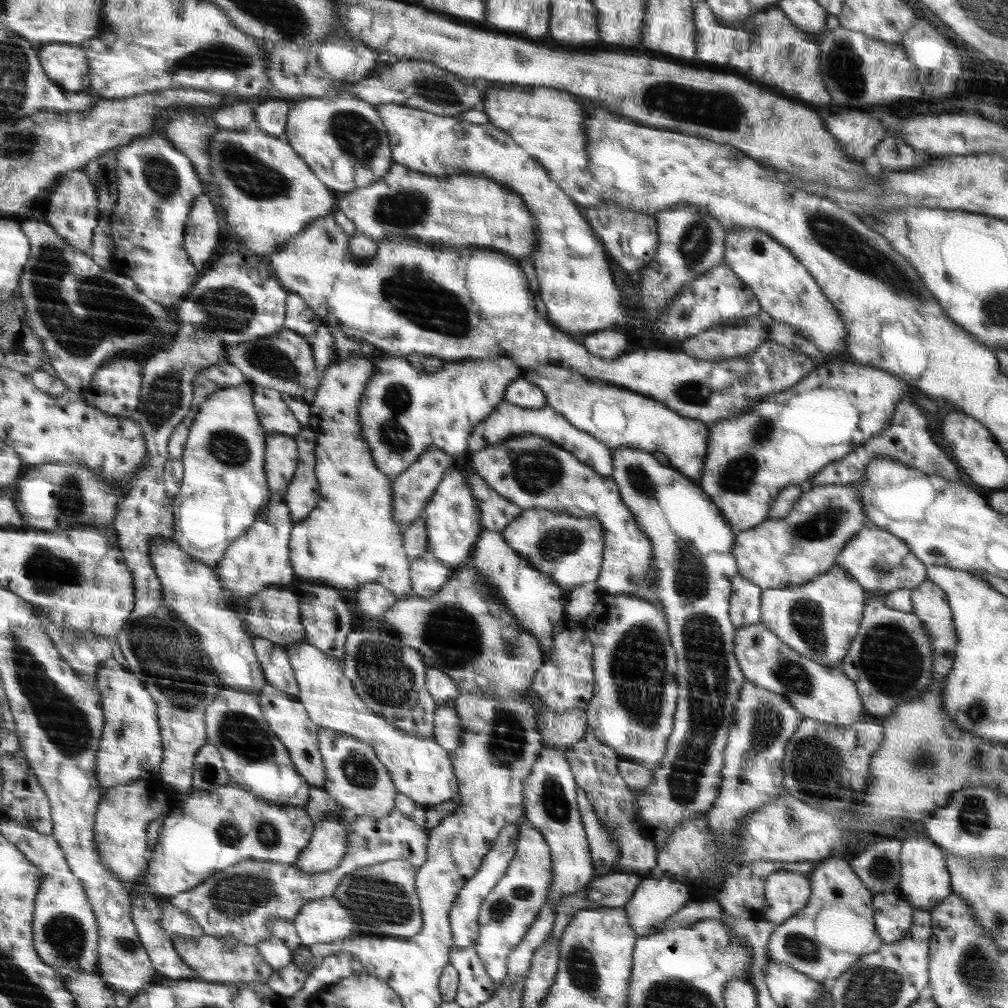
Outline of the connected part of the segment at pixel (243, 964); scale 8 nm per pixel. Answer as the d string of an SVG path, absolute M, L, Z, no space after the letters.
M205 934L201 938L189 940L176 938L175 946L179 953L200 974L200 979L218 984L251 984L252 982L267 983L271 976L270 966L260 958L260 953L255 945L240 943L236 950L229 948L222 939Z

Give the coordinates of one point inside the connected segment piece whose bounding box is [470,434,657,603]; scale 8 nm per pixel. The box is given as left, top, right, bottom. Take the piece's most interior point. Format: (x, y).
(532, 472)

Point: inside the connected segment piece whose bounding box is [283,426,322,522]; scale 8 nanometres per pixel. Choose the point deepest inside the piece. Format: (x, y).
(302, 497)

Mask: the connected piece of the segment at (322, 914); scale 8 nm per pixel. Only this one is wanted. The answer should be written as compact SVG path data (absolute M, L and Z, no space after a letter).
M334 896L306 902L293 923L302 947L347 941L355 924Z

